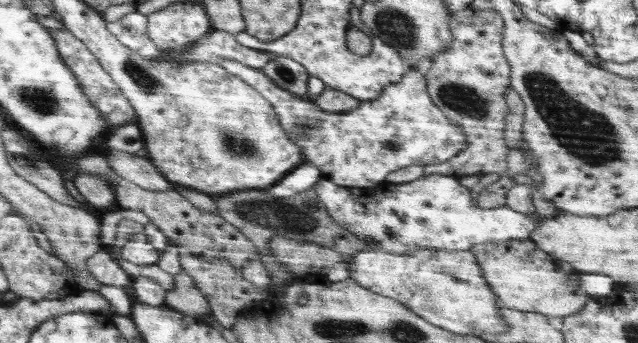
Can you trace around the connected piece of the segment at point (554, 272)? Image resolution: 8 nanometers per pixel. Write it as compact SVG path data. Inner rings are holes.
M528 238L478 244L471 251L476 255L487 283L490 283L503 307L564 318L581 312L593 299L582 287L581 272L538 249L536 243Z

